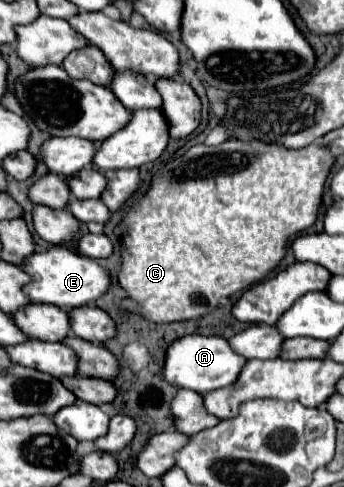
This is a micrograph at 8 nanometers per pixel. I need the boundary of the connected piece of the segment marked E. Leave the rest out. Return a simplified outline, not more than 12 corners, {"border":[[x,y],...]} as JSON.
{"border":[[65,246],[35,252],[31,302],[67,312],[97,302],[109,270]]}

